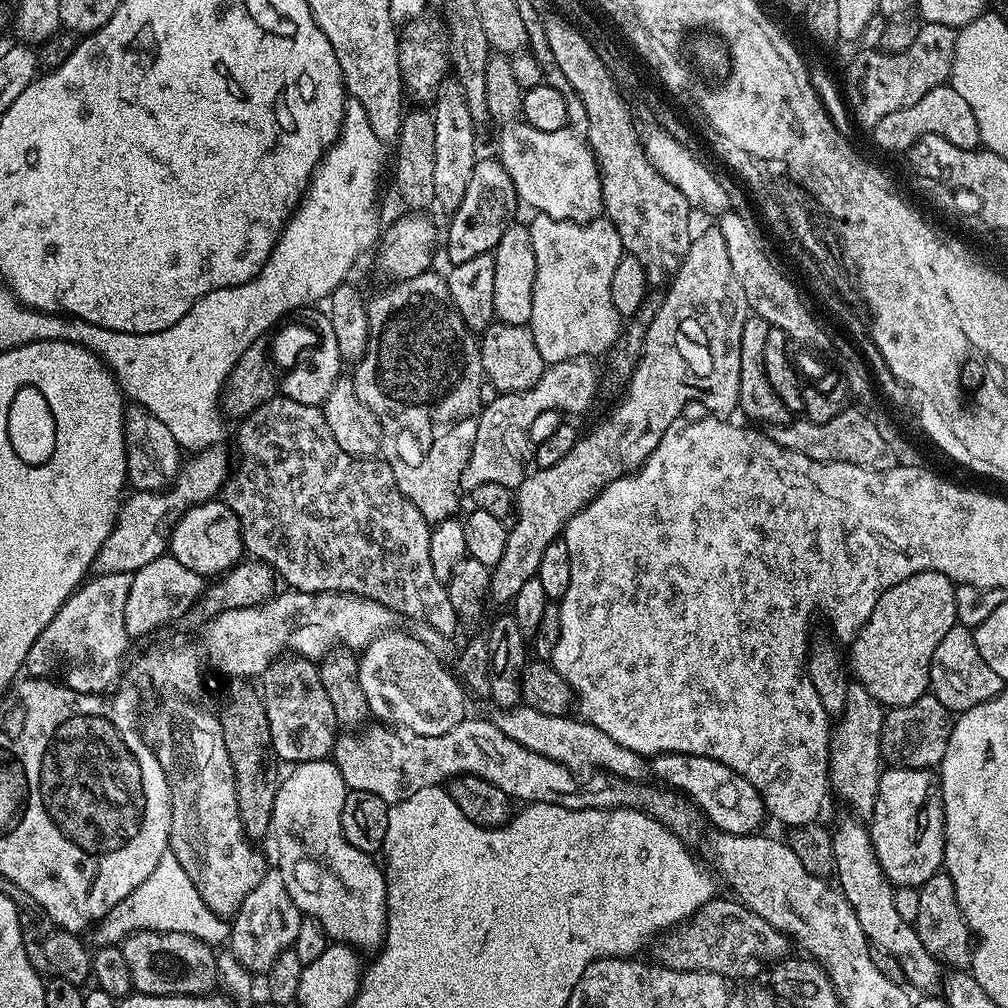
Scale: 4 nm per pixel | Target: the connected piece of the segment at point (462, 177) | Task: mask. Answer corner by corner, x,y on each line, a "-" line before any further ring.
455,78
445,79
440,85
430,111
434,116
434,198
439,207
445,208
445,213
451,214
458,210
458,206
462,206
466,186
470,186
470,174
474,174
478,159
478,125
472,121
470,106
464,97
464,88

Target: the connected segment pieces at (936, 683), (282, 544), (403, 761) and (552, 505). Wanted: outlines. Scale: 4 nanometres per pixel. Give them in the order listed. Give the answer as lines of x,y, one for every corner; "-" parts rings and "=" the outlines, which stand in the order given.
955,624
938,642
938,650
932,655
932,665
928,671
930,692
936,696
942,706
949,709
953,714
959,714
986,702
990,698
1000,695
1005,688
1006,682
982,662
982,654
978,654
978,646
972,637
973,629
964,627
963,624
=
277,394
272,400
258,406
256,410
239,421
240,429
236,432
236,444
240,447
240,465
235,465
234,471
225,480
222,489
222,499
234,510
240,523
245,553
251,559
261,560
272,567
275,575
281,581
285,580
289,589
297,592
345,592
347,596
361,596
367,600
386,606
397,617
409,616
417,620
417,625
438,630
445,638
451,637
455,630
458,617
454,606
448,597
445,581
434,578
434,569
430,563
430,521
407,500
398,490
398,482
394,482
394,470
383,458
361,458
346,454
338,442
334,442
334,434
330,434
330,426
326,426
323,411
317,406
306,406
302,402
294,402
283,394
=
465,718
460,720
458,726
454,726
446,734
438,734
437,736
413,736
411,734
403,736
399,731
388,726
368,727
361,727
351,734
337,735
334,763
338,766
338,770
349,789
366,790
366,794
378,794
378,798
385,800
389,806
397,804
400,800
405,800
410,794
418,794
418,790
443,785
445,782
453,780
455,776
477,776
494,786
498,786
498,790
502,790
516,802
527,802
541,806
546,804
566,806
575,812
587,808
607,808
609,810
613,808
635,808
637,812
645,812
646,815
654,817
659,824
666,825
680,840
693,842
692,840
696,840
700,836
702,812
687,795
667,786
624,780
620,776
608,774
592,774
589,775
592,776
589,780
579,780
576,777
579,775
573,769
562,766
542,754
534,754
534,750
526,750
526,746
514,742
514,738
506,738
506,734
502,734
502,730
498,730
498,726
491,719
471,720
471,718
=
712,226
704,233
697,235
692,241
690,250
686,250
686,258
682,262
682,266
676,271
670,283
667,285
666,291
663,293
660,309
654,314
654,318
648,327
648,333
644,339
644,349
640,355
640,361
634,365
632,375
629,377
626,387
623,389
624,397
620,400
620,405
601,422
597,428
592,429
584,436
581,435
576,441
574,450
570,450
570,454
566,454
566,458
561,458
555,466
546,466
545,468
536,468
529,471
518,487
514,489
514,521
508,529
508,537
506,538
506,550
502,554
502,558
498,558
496,567
491,569
490,579
488,581
488,591
490,600
496,604
507,605
514,598
514,594
518,594
518,589
525,582
537,579
539,570
539,562
542,561
542,554
546,551
546,546
550,542
554,542
556,537
559,537
565,526
570,522
570,518
574,518
574,514
578,514
578,510
582,510
602,491
606,486
610,486
610,482
614,482
618,478
628,476
632,472
636,472
646,462
646,458
656,449
658,442
662,442
662,434
666,434
666,430
670,430
672,424
677,423
681,419
680,416
684,412
684,407
691,400
697,400
700,404
705,404
709,408
711,415
716,418
731,417
731,412
737,411
740,399
738,398
738,374
742,370
742,328
746,326
746,318
750,314
748,299
746,298
746,290
742,290
742,282
738,282
738,278
734,274
734,266
730,266
730,253
726,250
726,238
722,238
719,227

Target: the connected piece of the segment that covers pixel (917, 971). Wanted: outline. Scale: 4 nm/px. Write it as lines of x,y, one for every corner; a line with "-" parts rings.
851,819
842,821
832,832
836,863
834,876
835,879
840,879
840,882
838,881
840,892
848,900
854,914
858,916
858,921
869,941
885,947
890,954
898,958
905,983
914,990
918,989
922,994
939,993
944,981
941,963
926,950
926,946
922,945
915,925
906,922
906,918
898,915
898,909
894,906
894,886
886,878
878,862
878,854
874,854
869,825
863,819

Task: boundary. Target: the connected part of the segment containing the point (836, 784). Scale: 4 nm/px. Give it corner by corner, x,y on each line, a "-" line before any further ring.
859,682
850,683
846,694
845,710
838,717
840,725
830,732
828,745
828,779
833,793
836,792
853,808
860,818
871,817
876,805
878,782
882,771
880,755
880,739
883,732
883,720
886,713
885,705
870,694
870,690

